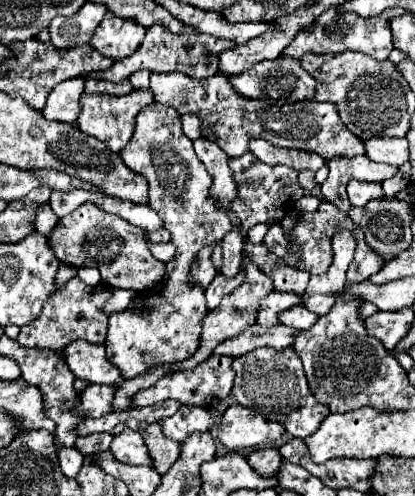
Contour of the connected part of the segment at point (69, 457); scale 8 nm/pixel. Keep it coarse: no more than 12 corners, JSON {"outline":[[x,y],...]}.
{"outline":[[76,448],[60,450],[60,468],[74,478],[84,464]]}

